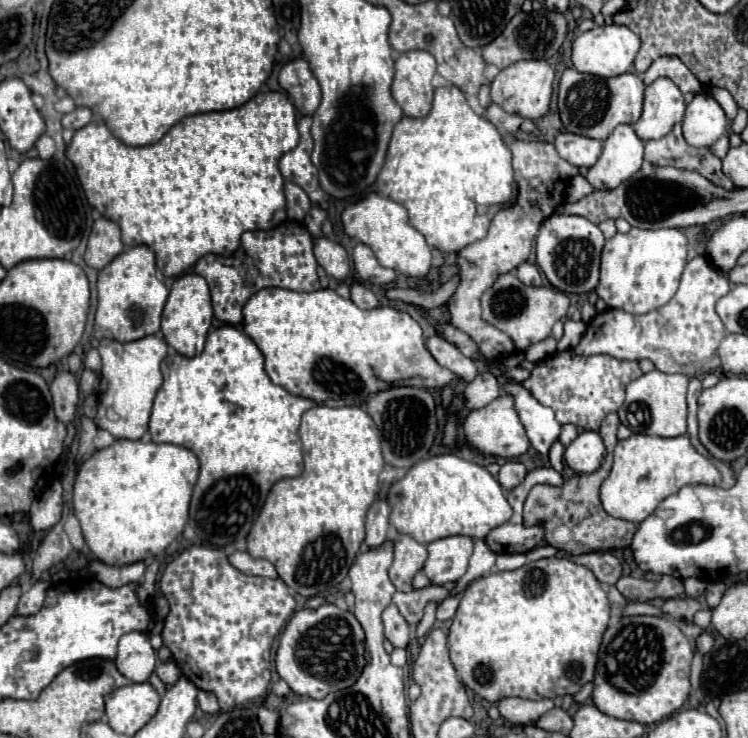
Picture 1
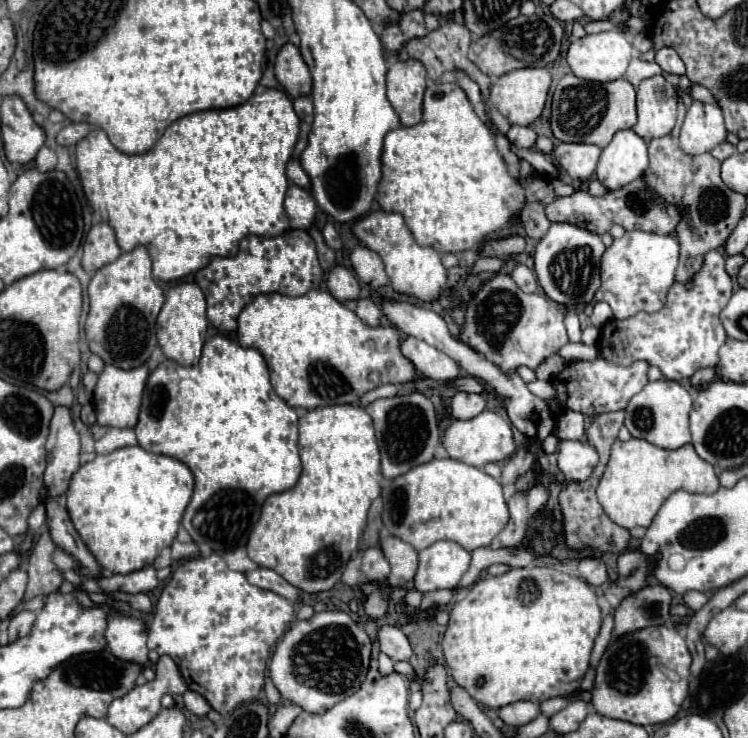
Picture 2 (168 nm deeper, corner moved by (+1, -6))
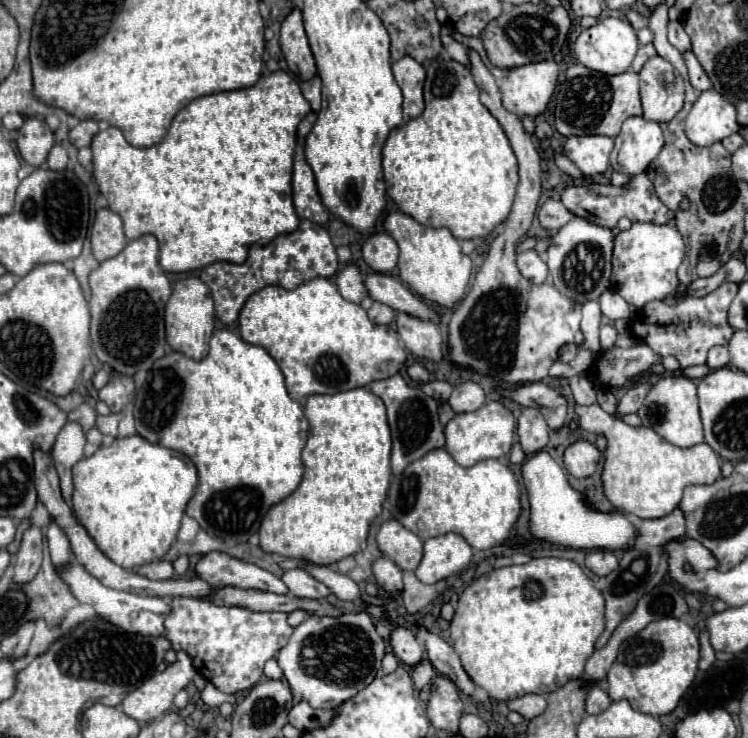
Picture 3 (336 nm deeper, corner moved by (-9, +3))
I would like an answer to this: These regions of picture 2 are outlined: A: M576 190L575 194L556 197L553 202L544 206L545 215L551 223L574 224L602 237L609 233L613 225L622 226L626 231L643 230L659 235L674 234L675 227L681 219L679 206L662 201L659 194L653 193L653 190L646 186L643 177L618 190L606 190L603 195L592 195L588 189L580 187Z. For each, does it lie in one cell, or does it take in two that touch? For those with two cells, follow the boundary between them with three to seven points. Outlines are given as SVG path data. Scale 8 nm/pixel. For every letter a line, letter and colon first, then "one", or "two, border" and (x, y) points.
A: one

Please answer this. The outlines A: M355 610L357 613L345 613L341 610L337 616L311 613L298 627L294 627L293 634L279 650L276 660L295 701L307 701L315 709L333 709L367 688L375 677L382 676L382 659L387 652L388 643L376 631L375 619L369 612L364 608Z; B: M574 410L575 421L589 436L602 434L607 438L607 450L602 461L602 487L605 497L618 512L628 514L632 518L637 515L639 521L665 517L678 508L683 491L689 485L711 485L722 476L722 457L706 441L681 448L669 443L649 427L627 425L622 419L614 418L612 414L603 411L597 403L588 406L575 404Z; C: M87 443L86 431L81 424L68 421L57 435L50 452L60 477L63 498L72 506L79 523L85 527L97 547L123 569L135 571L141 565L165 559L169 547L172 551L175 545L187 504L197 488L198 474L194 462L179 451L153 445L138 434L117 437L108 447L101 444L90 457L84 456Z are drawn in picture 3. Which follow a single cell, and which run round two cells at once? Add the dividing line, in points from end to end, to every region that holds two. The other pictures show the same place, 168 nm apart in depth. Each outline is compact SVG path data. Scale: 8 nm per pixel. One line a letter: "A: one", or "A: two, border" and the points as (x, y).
A: one
B: one
C: two, border (84, 457), (71, 469), (72, 493), (69, 502)

